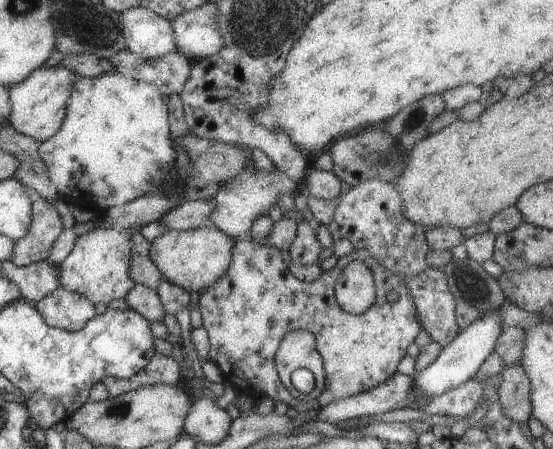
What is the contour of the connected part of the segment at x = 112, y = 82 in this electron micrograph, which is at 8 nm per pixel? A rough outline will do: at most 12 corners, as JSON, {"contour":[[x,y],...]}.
{"contour":[[74,83],[38,148],[51,185],[103,214],[177,159],[155,84]]}

